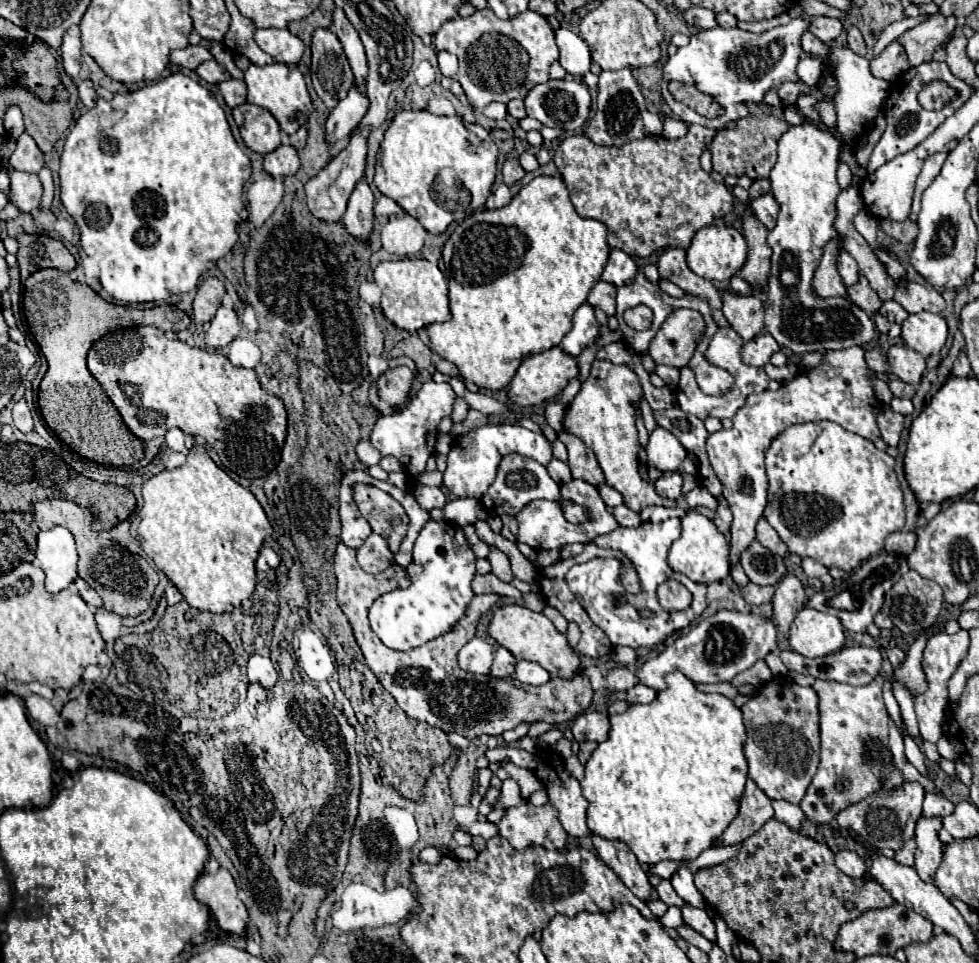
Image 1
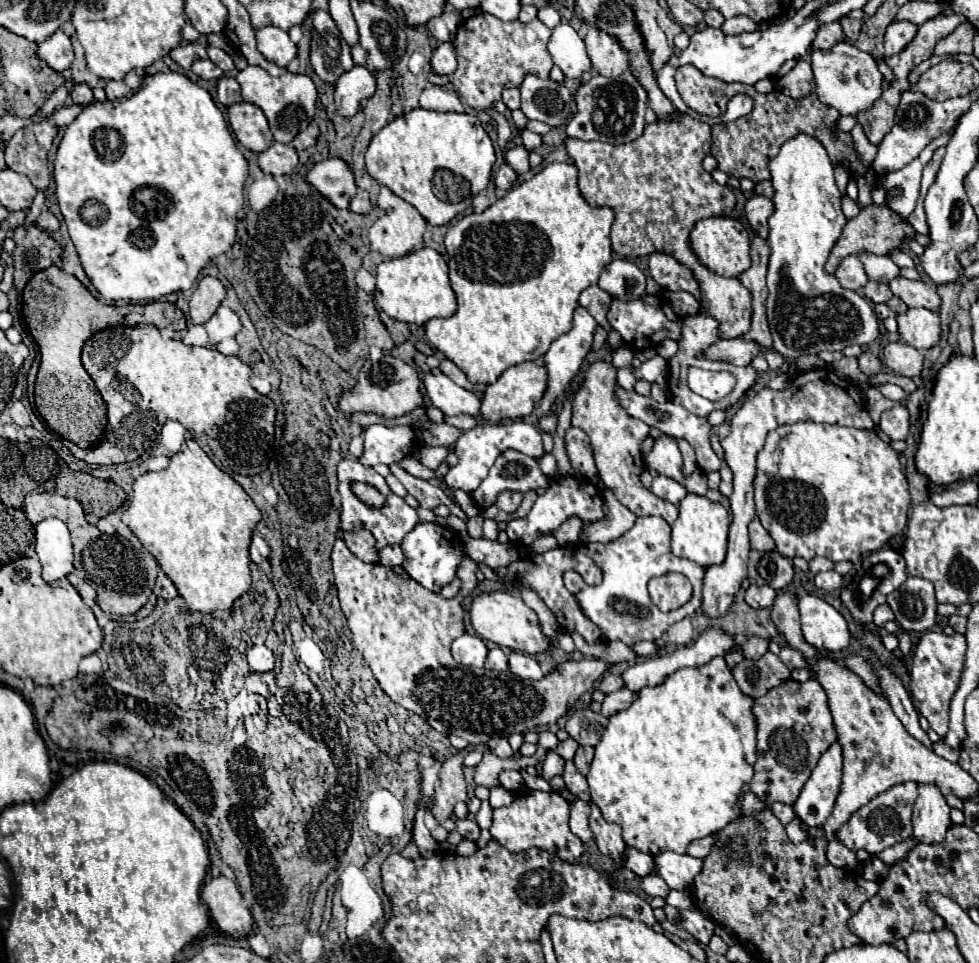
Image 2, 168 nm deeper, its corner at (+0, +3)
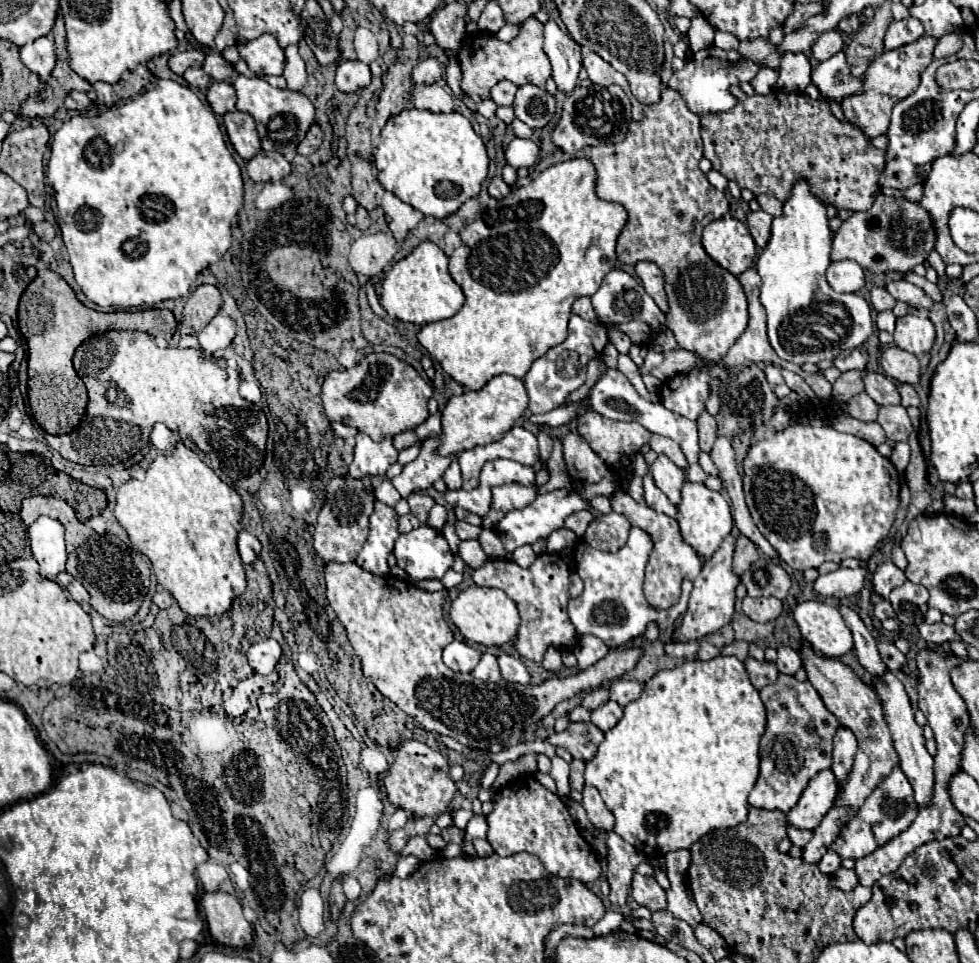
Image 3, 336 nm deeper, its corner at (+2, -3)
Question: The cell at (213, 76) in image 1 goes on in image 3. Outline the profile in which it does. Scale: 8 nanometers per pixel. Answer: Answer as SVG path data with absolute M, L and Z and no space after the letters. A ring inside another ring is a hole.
M188 69L182 77L188 81L190 87L196 87L200 91L206 91L210 85L210 77L202 69Z

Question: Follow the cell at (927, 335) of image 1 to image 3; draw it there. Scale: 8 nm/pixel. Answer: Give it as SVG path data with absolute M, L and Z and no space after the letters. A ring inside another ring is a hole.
M904 315L896 319L894 329L894 341L900 349L914 353L916 357L922 357L930 351L934 343L934 325L924 315Z

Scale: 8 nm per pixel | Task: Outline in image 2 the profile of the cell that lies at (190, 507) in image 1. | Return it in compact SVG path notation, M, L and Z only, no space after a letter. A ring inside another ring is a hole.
M190 439L184 451L172 455L164 471L144 473L134 481L134 499L122 521L156 557L188 609L200 613L230 609L250 589L250 541L262 513L252 497L220 471L196 441Z

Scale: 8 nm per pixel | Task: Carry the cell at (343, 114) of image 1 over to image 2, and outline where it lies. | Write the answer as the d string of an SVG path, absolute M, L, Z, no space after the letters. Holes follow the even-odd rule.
M354 67L336 81L334 103L342 117L358 113L362 101L370 99L376 89L376 79L366 67Z

